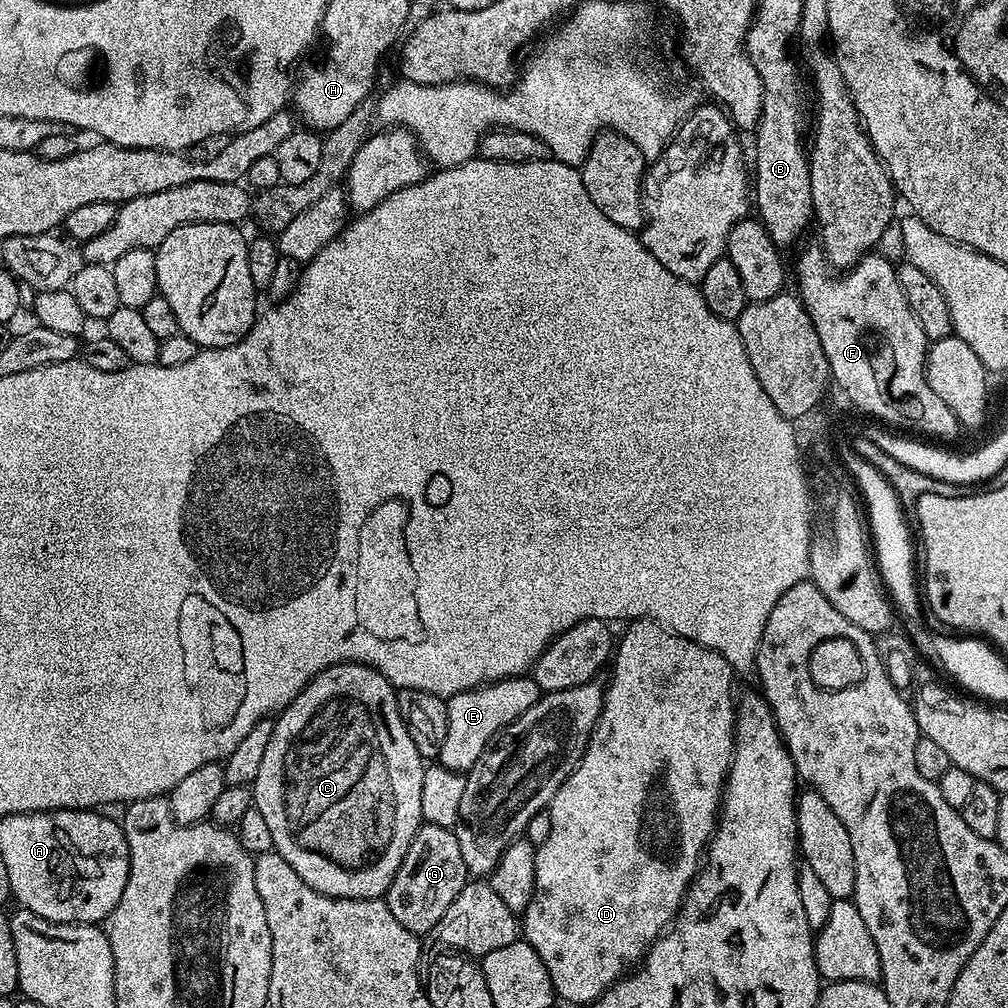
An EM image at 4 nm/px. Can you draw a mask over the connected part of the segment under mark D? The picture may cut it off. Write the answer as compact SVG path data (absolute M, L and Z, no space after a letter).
M636 622L633 624L636 625L621 640L619 637L618 647L614 652L616 669L612 672L612 685L607 685L604 709L600 711L600 718L597 720L595 728L592 729L591 736L588 737L588 746L584 750L584 757L580 759L580 765L566 778L566 782L562 782L562 786L554 794L552 803L546 809L550 814L550 838L546 838L546 842L539 845L536 849L536 895L533 896L532 901L529 902L528 907L522 913L523 939L535 950L538 958L542 958L542 962L550 974L550 982L557 997L561 1001L563 999L569 1000L572 1004L584 1004L584 1006L591 1006L607 988L611 988L629 969L639 965L648 949L652 947L652 943L664 935L669 925L675 921L680 909L684 907L684 897L688 895L688 890L692 887L693 880L696 879L701 871L702 861L706 856L706 849L718 827L718 817L722 812L722 797L725 795L726 781L729 779L730 769L733 767L734 761L734 725L737 723L738 716L734 708L732 712L732 675L734 675L734 672L728 661L719 652L713 652L711 648L703 648L703 646L694 643L692 640L685 640L684 637L676 635L675 632L667 627L657 626L652 622Z

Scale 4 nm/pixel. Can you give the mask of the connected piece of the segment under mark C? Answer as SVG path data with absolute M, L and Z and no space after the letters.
M335 664L322 670L275 717L270 742L262 754L258 774L250 785L254 807L260 811L262 818L266 818L274 851L282 854L282 858L286 858L286 862L294 866L294 874L298 874L298 878L302 878L306 886L318 890L324 896L343 900L379 900L387 897L388 888L402 866L402 858L406 858L406 850L410 850L410 842L423 821L422 786L426 764L404 725L396 693L397 689L392 687L392 683L382 673L366 664Z

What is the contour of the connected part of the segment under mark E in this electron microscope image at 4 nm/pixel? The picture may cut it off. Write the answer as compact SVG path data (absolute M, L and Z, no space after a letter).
M525 674L447 697L448 729L446 742L442 742L440 747L439 763L452 772L467 773L488 751L498 734L503 733L509 724L514 723L523 712L530 710L530 706L540 701L541 695L542 689L536 685L536 681L531 675Z

